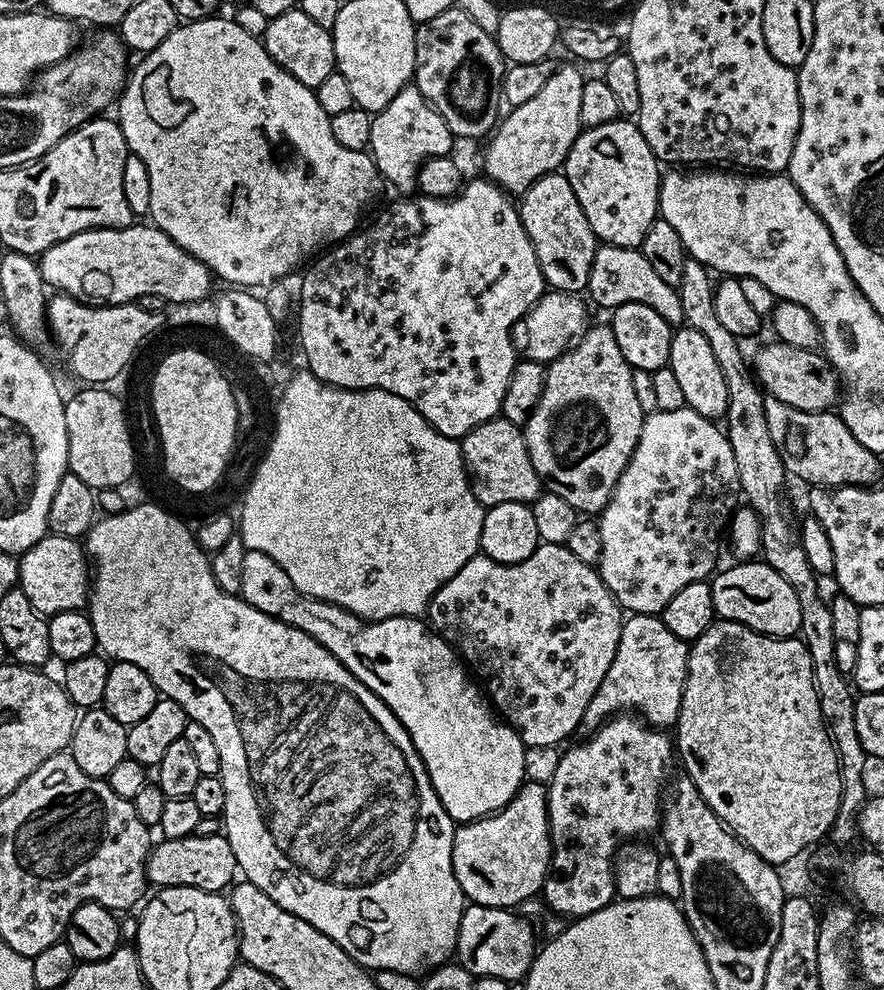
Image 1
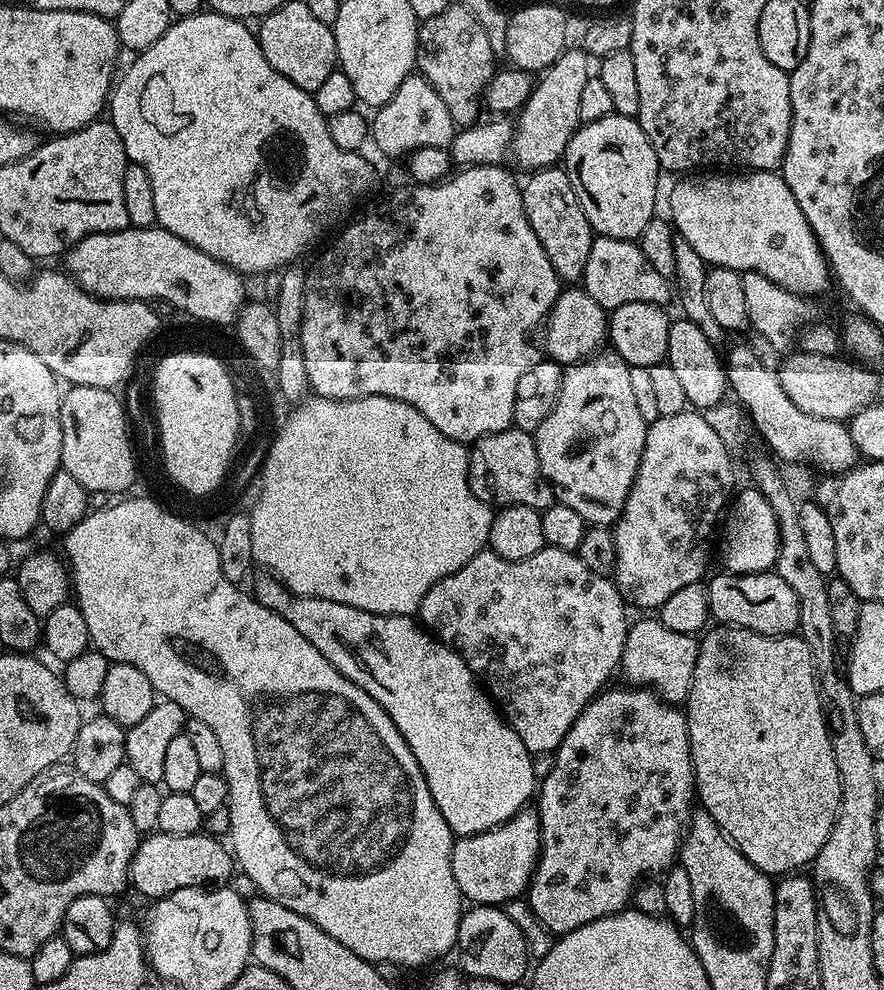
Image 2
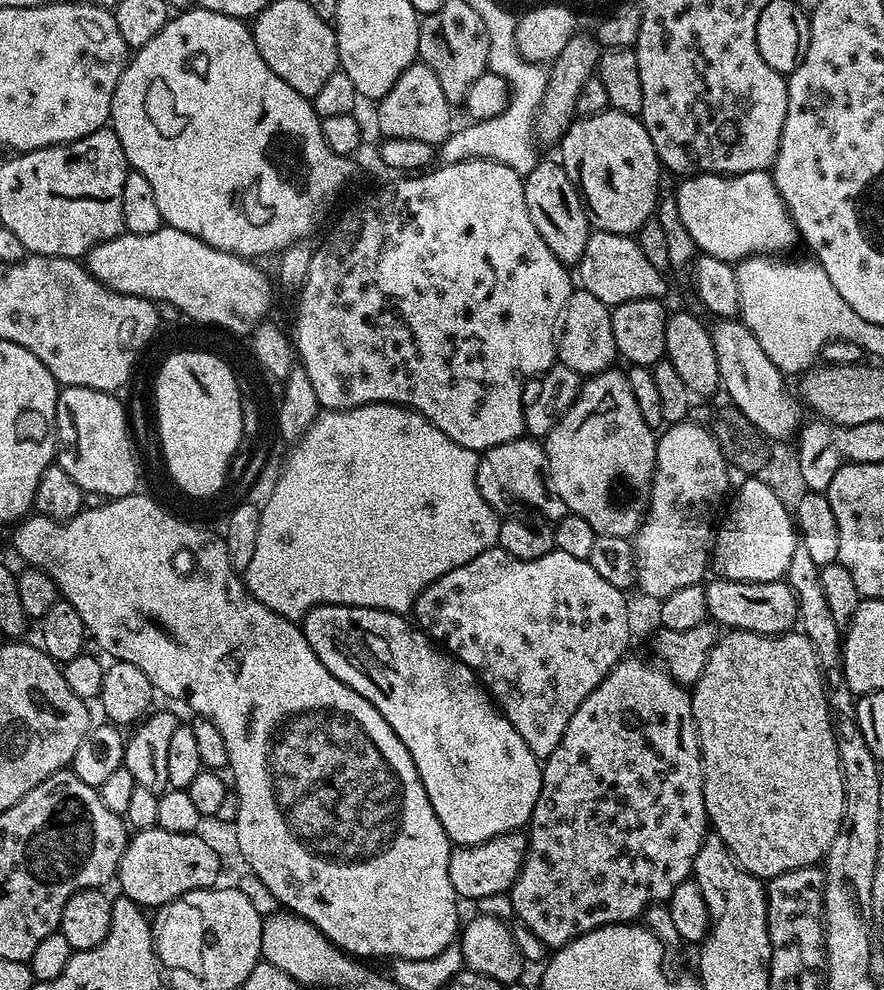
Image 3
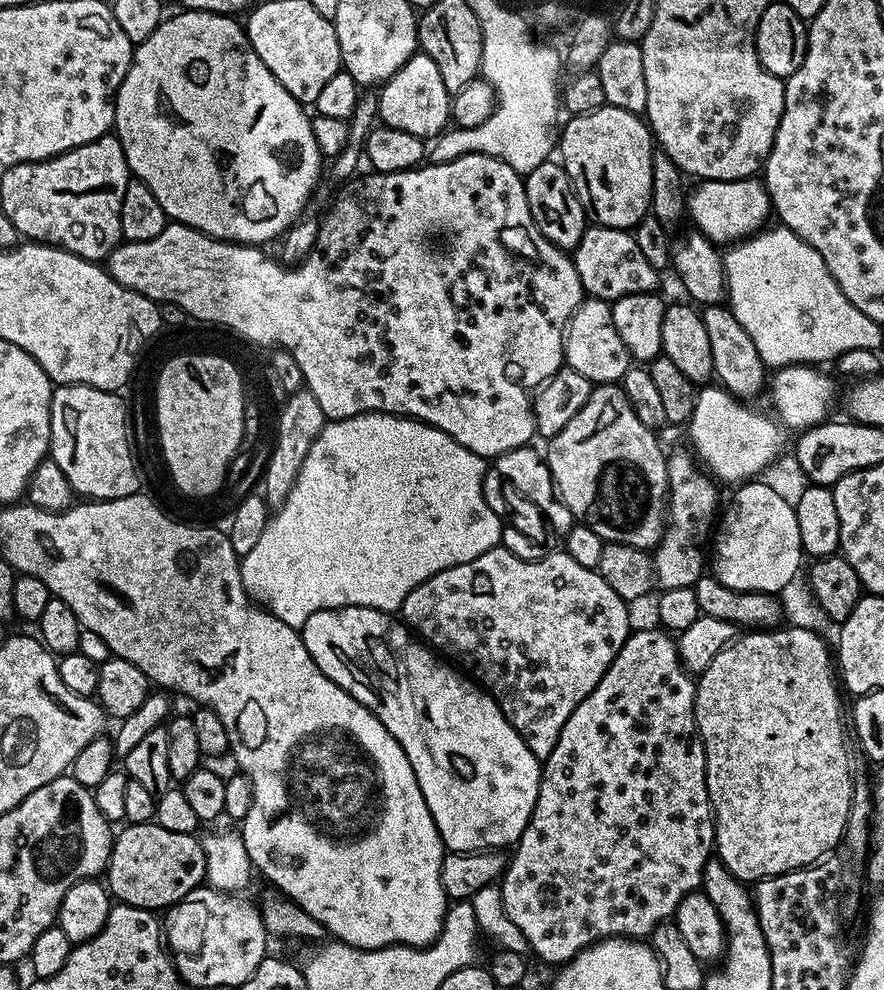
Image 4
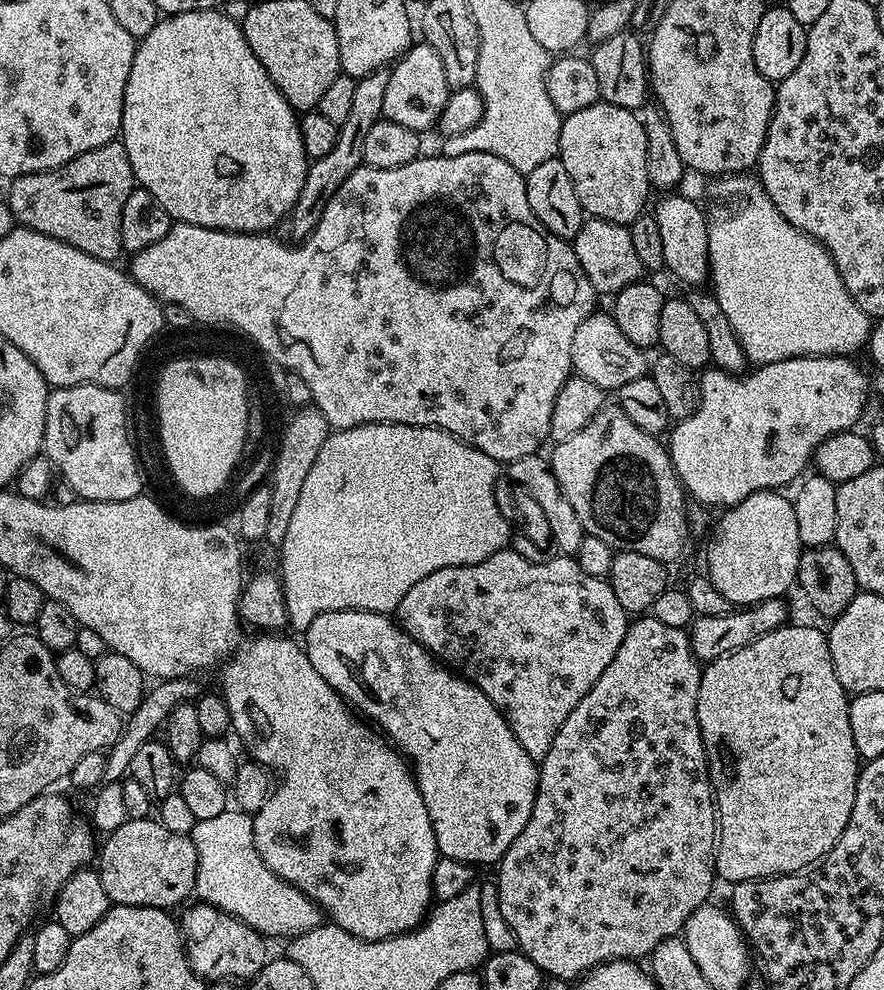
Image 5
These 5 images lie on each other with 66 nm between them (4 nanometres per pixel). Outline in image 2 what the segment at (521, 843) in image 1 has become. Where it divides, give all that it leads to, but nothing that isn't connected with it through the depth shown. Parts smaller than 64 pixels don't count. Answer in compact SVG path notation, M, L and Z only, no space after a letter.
M525 806L505 824L473 836L461 836L453 843L452 869L460 887L460 895L465 901L472 900L468 902L476 906L504 906L507 905L507 900L525 895L532 872L536 868L536 859L540 856L540 814L539 811L532 809L531 812L530 809L531 807Z

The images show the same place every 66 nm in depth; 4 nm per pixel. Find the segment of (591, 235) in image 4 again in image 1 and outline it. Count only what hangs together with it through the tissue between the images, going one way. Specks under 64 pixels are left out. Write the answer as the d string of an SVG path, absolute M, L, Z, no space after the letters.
M601 243L594 254L594 266L590 266L587 295L592 295L591 303L600 308L611 310L626 302L638 302L642 306L650 306L657 314L662 314L666 322L673 326L684 324L682 302L676 293L677 285L663 280L650 267L650 262L640 253L639 248L623 248L613 244Z

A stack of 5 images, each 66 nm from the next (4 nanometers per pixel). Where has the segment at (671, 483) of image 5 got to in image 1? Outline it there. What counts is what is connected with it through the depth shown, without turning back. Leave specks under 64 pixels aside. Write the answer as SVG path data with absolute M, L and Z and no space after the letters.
M611 323L595 324L568 351L547 365L538 406L534 406L530 418L522 425L534 470L545 481L553 480L556 484L551 485L550 491L558 494L558 498L566 498L580 514L599 514L608 505L622 470L626 470L634 454L634 446L638 446L638 434L642 434L646 415L634 395L634 370L622 358L622 350L618 350Z

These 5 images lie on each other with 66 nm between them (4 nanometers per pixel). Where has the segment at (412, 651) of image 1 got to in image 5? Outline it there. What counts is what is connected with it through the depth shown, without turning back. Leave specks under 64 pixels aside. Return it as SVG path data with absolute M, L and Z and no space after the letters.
M342 610L318 614L302 634L302 647L314 670L326 678L330 687L373 725L380 724L379 731L410 761L432 819L437 853L469 866L499 862L514 838L522 834L526 822L530 822L538 764L522 750L494 702L471 680L465 680L437 660L391 615L383 612Z

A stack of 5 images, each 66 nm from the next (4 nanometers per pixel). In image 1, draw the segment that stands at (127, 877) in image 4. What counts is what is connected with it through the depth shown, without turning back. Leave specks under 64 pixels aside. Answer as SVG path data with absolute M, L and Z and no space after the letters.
M193 834L173 840L161 839L148 853L148 884L156 884L157 889L186 886L223 893L238 876L234 850L230 850L230 842L223 834L200 835Z

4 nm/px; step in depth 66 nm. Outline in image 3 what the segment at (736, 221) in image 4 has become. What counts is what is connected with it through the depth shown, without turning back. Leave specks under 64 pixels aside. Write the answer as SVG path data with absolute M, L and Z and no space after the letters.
M771 171L767 172L747 172L746 174L738 174L737 176L717 176L715 172L701 172L695 176L689 176L679 181L680 185L674 189L674 195L678 202L678 214L682 214L682 222L686 226L686 230L690 230L690 238L694 238L697 249L705 256L713 256L716 259L727 260L729 262L739 262L747 260L750 256L776 256L784 254L787 248L792 248L798 244L798 233L796 223L792 220L790 210L786 206L786 202L782 198L782 194L778 190L778 186L772 180Z

